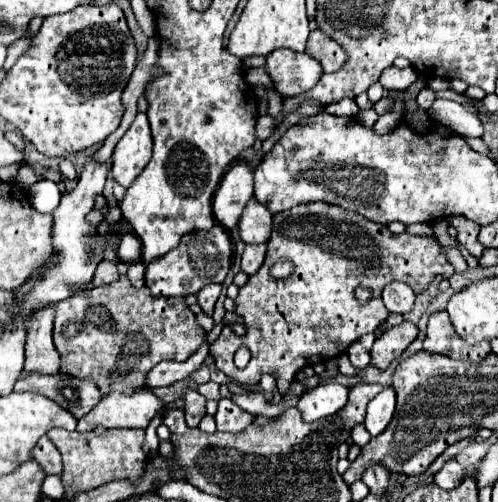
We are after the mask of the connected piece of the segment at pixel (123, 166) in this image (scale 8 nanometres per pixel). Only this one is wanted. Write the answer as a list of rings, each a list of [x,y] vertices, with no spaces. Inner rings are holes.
[[[138,112],[132,126],[126,130],[126,134],[120,138],[120,142],[114,148],[112,160],[112,176],[118,184],[128,188],[132,180],[144,170],[152,156],[152,136],[150,136],[150,124],[144,112]]]

